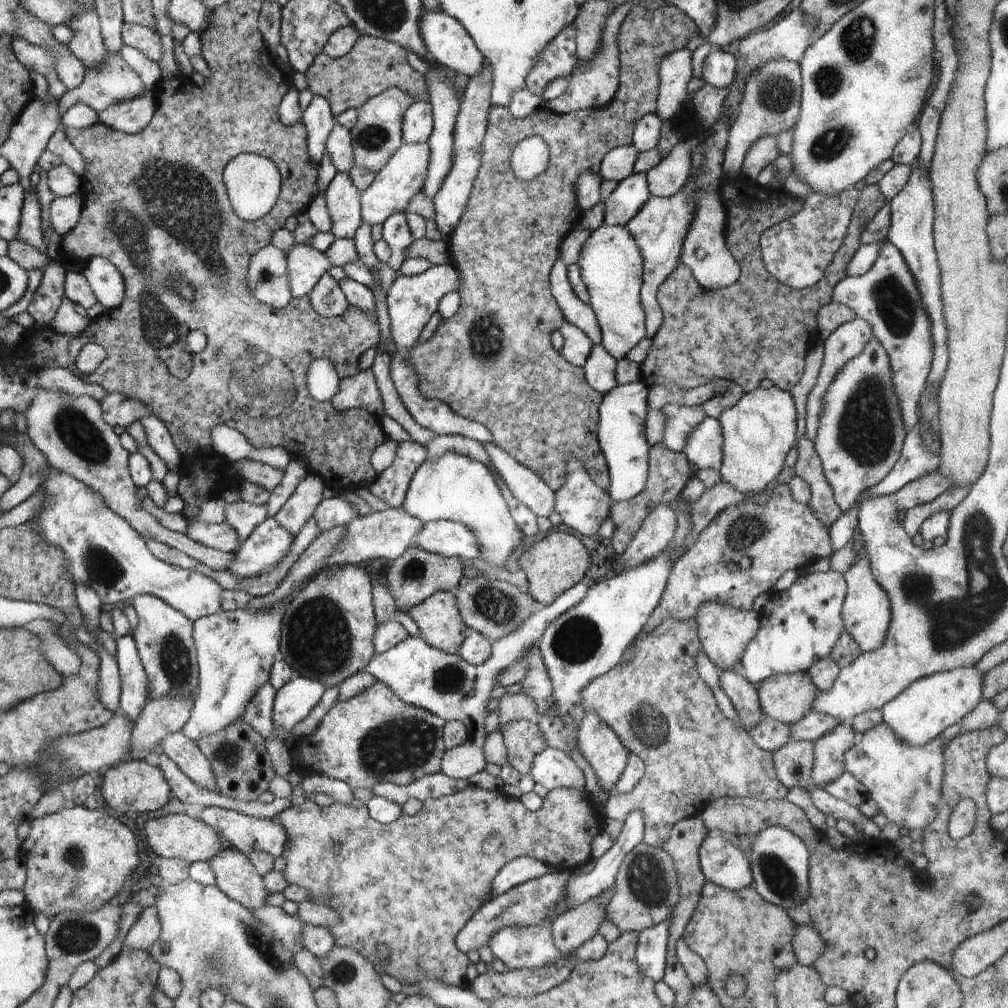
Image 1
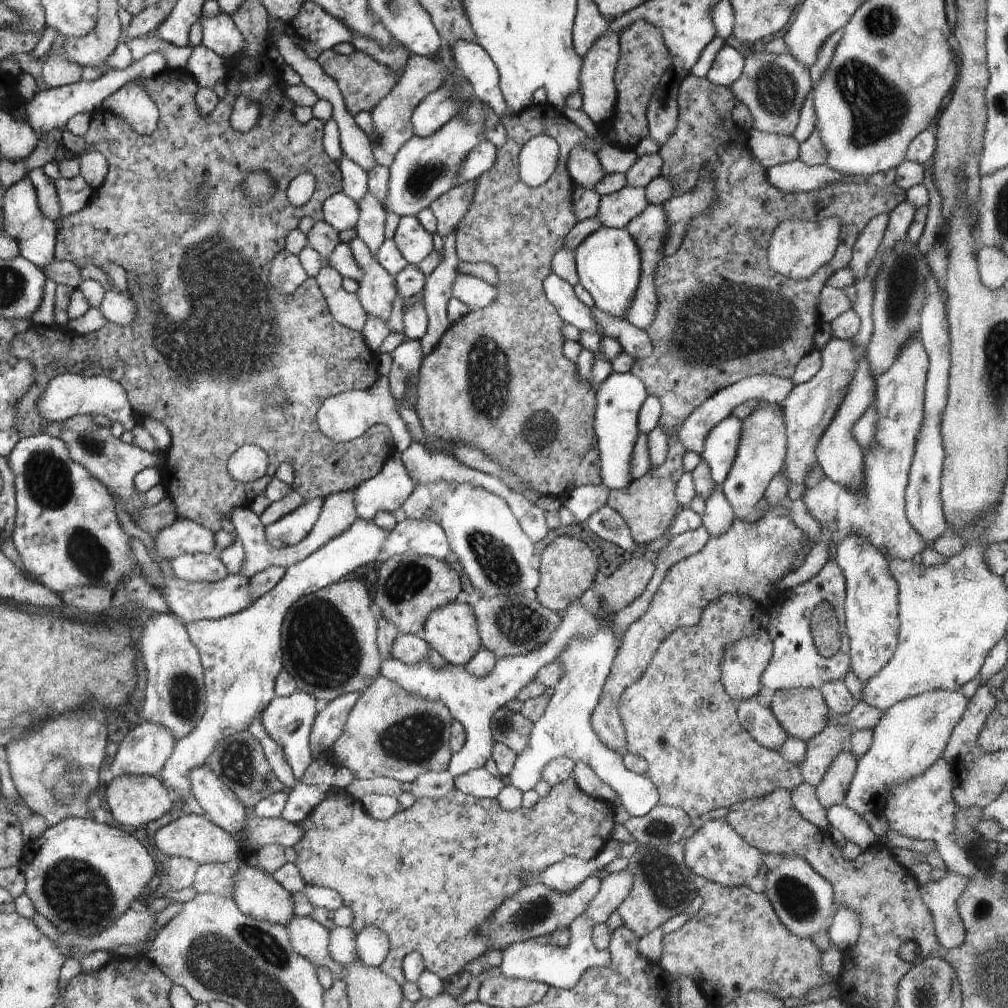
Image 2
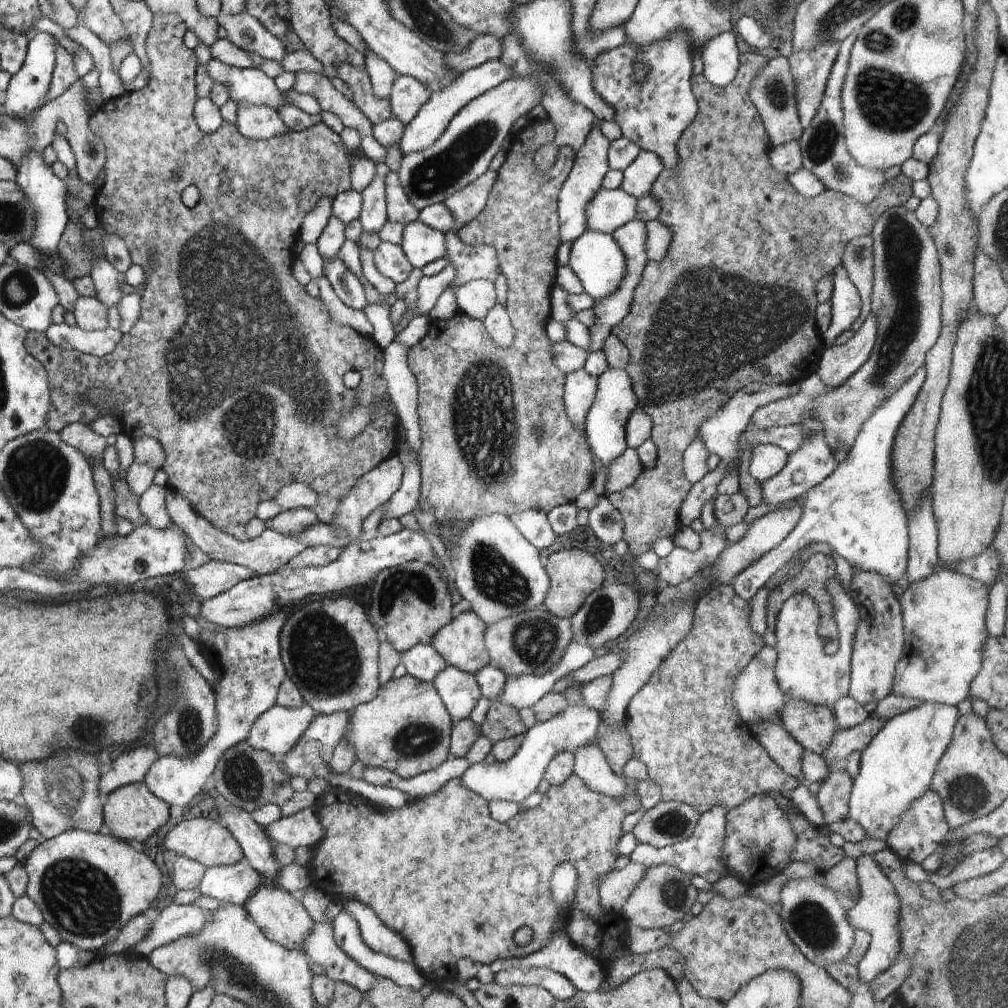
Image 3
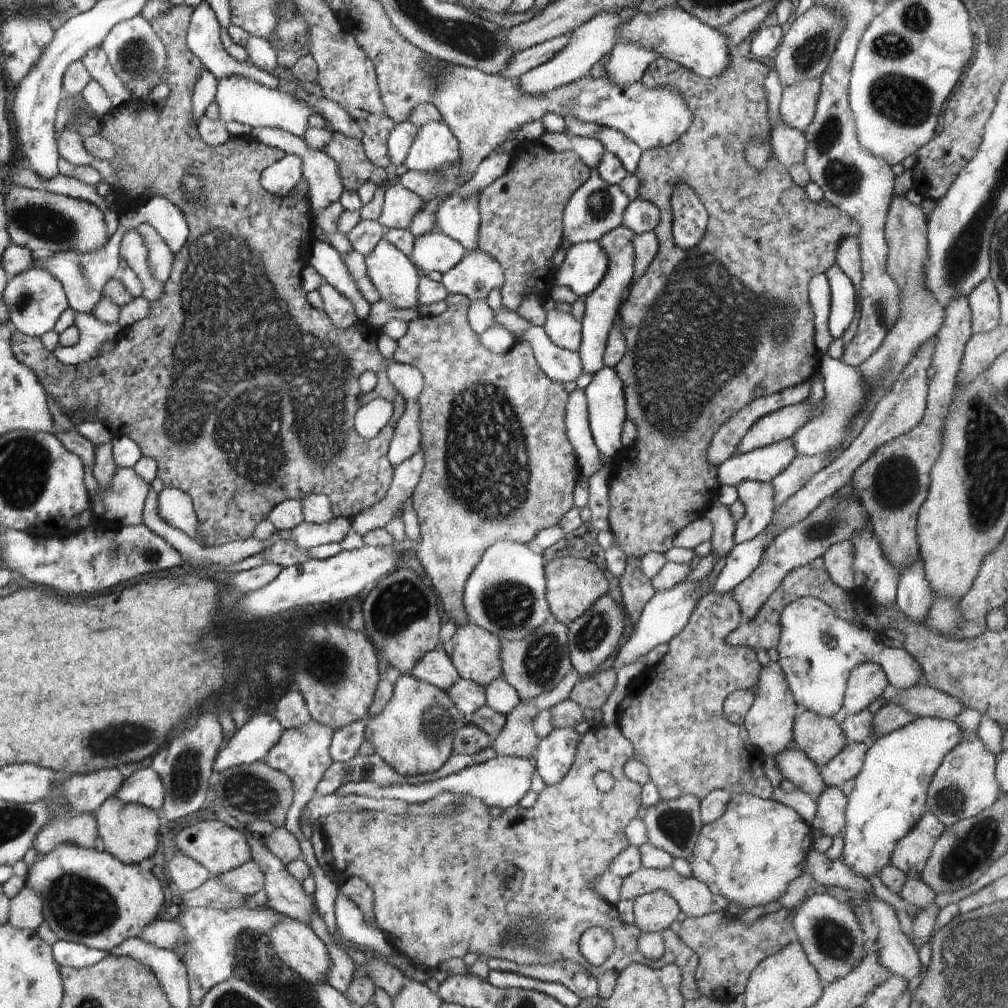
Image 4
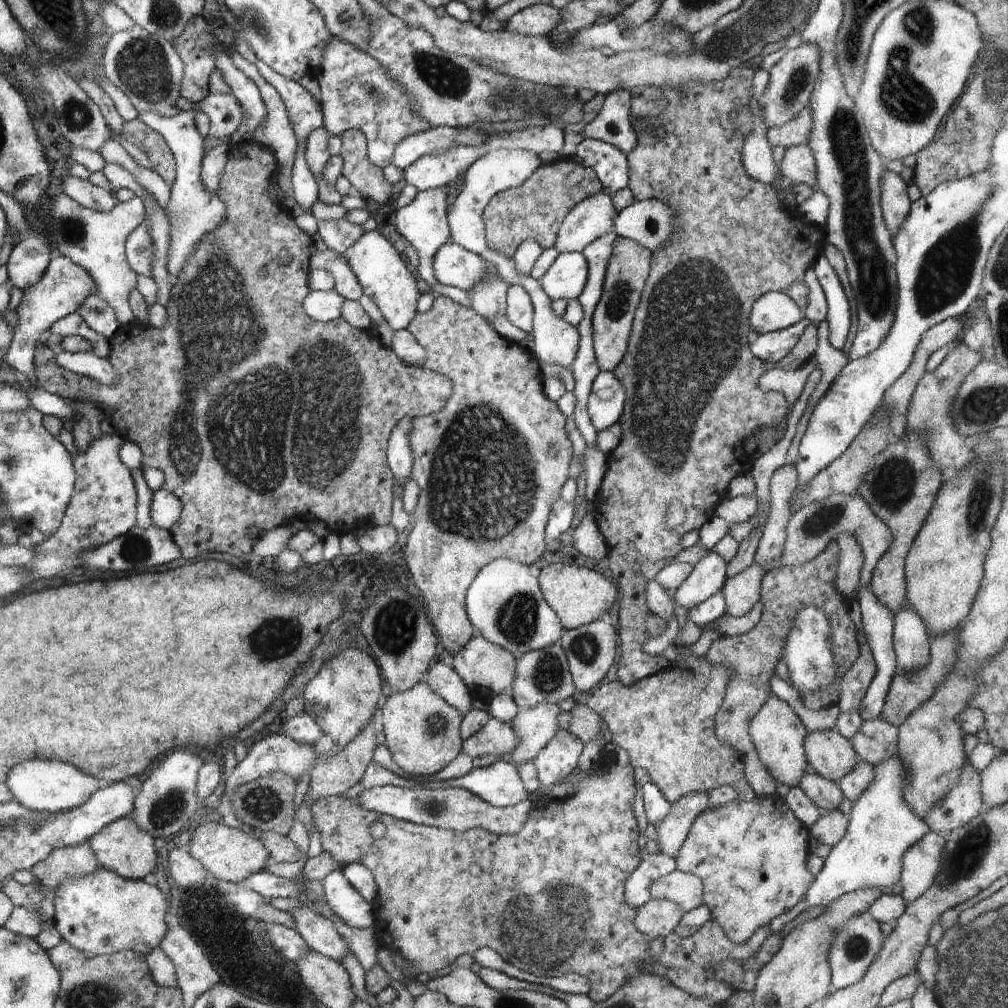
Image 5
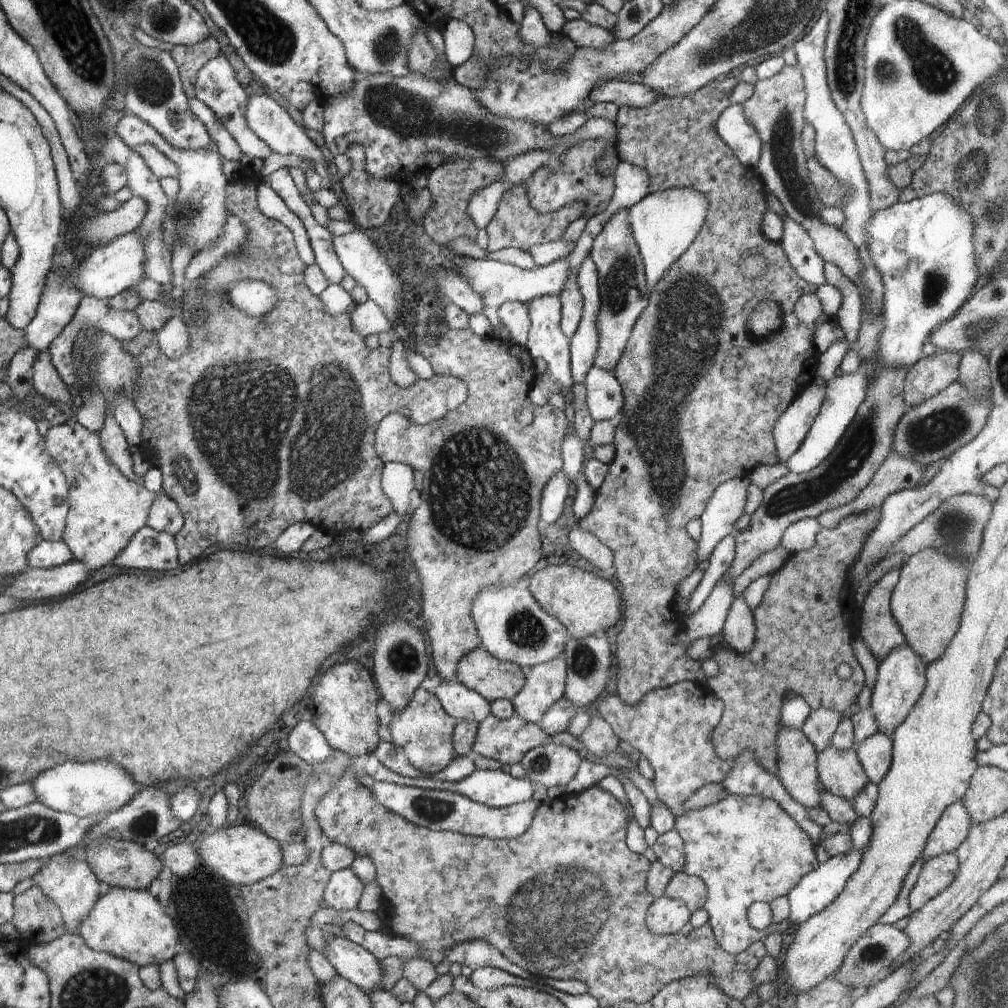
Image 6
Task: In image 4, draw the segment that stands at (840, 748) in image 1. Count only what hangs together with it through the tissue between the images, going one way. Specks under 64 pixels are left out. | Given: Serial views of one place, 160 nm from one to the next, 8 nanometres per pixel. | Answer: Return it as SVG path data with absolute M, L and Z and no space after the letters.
M830 787L815 798L817 811L810 821L810 826L820 830L826 836L838 836L843 834L846 826L845 808L847 796L839 787Z

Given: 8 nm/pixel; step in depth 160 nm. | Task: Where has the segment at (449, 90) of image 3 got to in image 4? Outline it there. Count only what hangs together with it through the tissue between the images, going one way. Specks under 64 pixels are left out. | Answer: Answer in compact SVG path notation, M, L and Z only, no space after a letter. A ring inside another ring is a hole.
M566 33L565 35L551 38L533 47L518 51L510 59L510 62L507 62L507 67L496 75L502 75L507 79L516 78L528 72L530 69L548 62L570 42L572 35L572 33ZM444 120L420 128L403 162L408 171L435 175L461 160L458 139Z

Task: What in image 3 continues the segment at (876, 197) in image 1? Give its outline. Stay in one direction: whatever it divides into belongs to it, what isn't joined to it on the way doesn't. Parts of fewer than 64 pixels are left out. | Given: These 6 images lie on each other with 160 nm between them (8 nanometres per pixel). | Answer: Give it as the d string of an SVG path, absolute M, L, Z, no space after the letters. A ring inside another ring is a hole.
M756 52L746 53L740 55L740 67L736 74L736 78L732 84L728 87L716 87L706 81L706 78L701 75L692 76L691 88L696 102L698 102L698 114L694 116L694 120L680 136L678 143L676 144L676 156L678 156L678 168L676 170L665 170L658 176L655 184L652 184L652 189L649 195L660 206L661 212L658 216L658 221L664 224L666 228L671 229L671 244L662 261L649 261L640 276L640 283L633 291L633 300L628 315L624 318L614 329L611 330L611 334L622 342L630 352L630 361L626 366L625 372L628 374L634 393L636 394L637 408L642 409L641 412L647 413L649 420L653 423L650 439L657 447L657 460L654 468L643 468L643 472L636 478L636 481L632 485L629 485L625 490L617 491L614 493L606 494L608 501L620 512L623 519L624 528L624 541L630 549L629 555L631 559L629 564L633 578L632 582L635 590L640 592L640 595L644 595L647 592L656 591L657 579L656 573L647 572L639 564L638 558L650 550L654 550L655 542L662 538L673 539L675 534L681 530L684 526L679 519L679 509L684 503L684 498L690 492L693 484L686 480L686 476L683 472L682 454L684 450L690 446L690 444L698 437L698 428L704 420L708 420L712 414L716 414L720 408L724 408L728 404L728 400L732 398L732 394L736 394L736 390L744 388L746 384L750 382L764 382L765 384L783 384L784 382L797 382L815 373L818 360L821 353L826 349L824 342L822 342L821 332L818 330L815 322L815 312L818 306L818 300L816 299L816 284L826 276L833 275L836 268L843 266L844 250L846 246L854 239L862 237L864 234L872 233L872 228L876 225L878 218L890 210L890 208L902 207L908 201L908 198L913 197L911 190L911 182L904 175L896 176L891 180L885 181L882 184L882 192L876 200L872 200L870 204L860 204L856 202L852 196L841 194L834 190L825 189L821 194L816 197L804 197L802 194L798 194L786 180L784 174L777 173L772 164L770 164L770 158L768 158L768 148L771 146L771 142L768 138L768 134L765 132L762 124L762 120L750 96L748 96L748 90L752 88L752 82L756 80L756 76L764 70L764 66L768 64L769 58L760 56ZM806 233L810 233L816 238L818 246L816 246L816 252L808 254L808 256L800 256L796 250L798 250L798 244L802 240L802 236Z

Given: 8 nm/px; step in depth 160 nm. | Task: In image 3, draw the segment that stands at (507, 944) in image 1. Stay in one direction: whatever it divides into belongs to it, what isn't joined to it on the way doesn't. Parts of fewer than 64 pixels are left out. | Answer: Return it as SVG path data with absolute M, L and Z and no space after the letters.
M544 968L511 969L497 973L494 982L500 986L529 985L542 986L551 992L556 999L565 1001L572 998L576 992L574 984L564 976Z

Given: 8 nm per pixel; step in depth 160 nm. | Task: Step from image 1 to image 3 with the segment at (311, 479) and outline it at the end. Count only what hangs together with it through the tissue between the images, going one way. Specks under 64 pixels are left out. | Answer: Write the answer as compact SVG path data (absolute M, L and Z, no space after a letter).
M168 486L166 489L166 511L172 523L183 534L186 534L192 545L202 550L211 560L243 565L252 573L256 572L259 575L268 575L282 568L282 566L286 566L290 560L302 553L306 548L328 545L344 549L351 544L351 540L343 537L342 532L338 529L319 521L310 526L305 532L295 536L285 536L271 529L265 529L257 538L240 541L217 530L210 522L207 522L192 509L192 506L182 494L170 490Z

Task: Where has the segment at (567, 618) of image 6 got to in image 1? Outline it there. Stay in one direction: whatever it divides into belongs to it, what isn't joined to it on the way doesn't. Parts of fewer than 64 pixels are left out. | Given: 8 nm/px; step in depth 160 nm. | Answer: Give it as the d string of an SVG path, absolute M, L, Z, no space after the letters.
M550 532L550 535L531 546L519 559L519 565L527 574L529 593L543 607L550 606L569 588L582 582L591 560L587 548L570 533Z

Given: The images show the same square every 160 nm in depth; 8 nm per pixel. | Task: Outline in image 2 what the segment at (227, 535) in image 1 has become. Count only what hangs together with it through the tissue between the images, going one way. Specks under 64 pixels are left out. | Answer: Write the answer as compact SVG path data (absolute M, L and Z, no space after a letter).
M178 518L171 525L155 533L154 548L162 560L182 555L212 554L214 533L190 519Z

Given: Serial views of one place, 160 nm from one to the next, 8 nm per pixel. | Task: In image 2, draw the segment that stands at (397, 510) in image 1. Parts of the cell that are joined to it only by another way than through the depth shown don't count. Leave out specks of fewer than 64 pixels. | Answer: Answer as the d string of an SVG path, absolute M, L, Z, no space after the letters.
M358 519L343 535L333 538L322 548L307 556L304 560L290 565L281 580L272 590L257 598L246 610L217 621L199 620L185 623L190 642L198 649L203 666L203 679L205 686L206 710L202 720L197 722L196 728L183 739L175 742L171 756L160 771L158 779L168 790L180 792L181 796L191 794L191 772L206 766L216 745L230 735L248 731L257 717L276 697L275 680L283 669L283 644L281 628L284 617L290 607L296 604L303 596L314 594L331 584L337 583L346 574L355 571L359 566L374 562L380 554L382 545L390 531L382 530L378 525Z

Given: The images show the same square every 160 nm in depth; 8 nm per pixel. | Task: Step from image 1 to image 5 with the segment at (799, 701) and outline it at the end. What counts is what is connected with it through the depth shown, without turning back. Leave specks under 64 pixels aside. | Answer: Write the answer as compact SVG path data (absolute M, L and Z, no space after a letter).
M835 728L824 732L807 732L803 747L810 770L835 783L861 761L851 741Z

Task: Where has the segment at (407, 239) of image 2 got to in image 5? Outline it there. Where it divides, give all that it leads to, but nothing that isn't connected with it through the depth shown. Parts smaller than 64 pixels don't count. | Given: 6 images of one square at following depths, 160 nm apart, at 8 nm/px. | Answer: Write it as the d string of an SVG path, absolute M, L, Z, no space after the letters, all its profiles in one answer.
M456 242L446 243L438 249L434 255L433 271L437 282L454 288L461 288L464 292L472 292L477 285L487 280L489 268L487 262L476 253L470 252L467 248Z

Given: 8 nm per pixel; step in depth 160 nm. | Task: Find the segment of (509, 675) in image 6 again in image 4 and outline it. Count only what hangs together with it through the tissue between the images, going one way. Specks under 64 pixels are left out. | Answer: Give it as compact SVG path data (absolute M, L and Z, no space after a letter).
M469 622L458 627L455 634L444 646L444 652L450 657L462 679L478 683L485 688L495 680L502 678L503 668L500 656L501 640L491 632Z

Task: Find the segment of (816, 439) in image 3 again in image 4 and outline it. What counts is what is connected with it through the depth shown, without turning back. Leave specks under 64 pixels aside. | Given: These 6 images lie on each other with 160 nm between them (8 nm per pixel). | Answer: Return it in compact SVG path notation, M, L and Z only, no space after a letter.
M744 479L734 485L738 498L744 505L744 516L735 522L733 543L752 540L773 520L774 488L769 482Z

